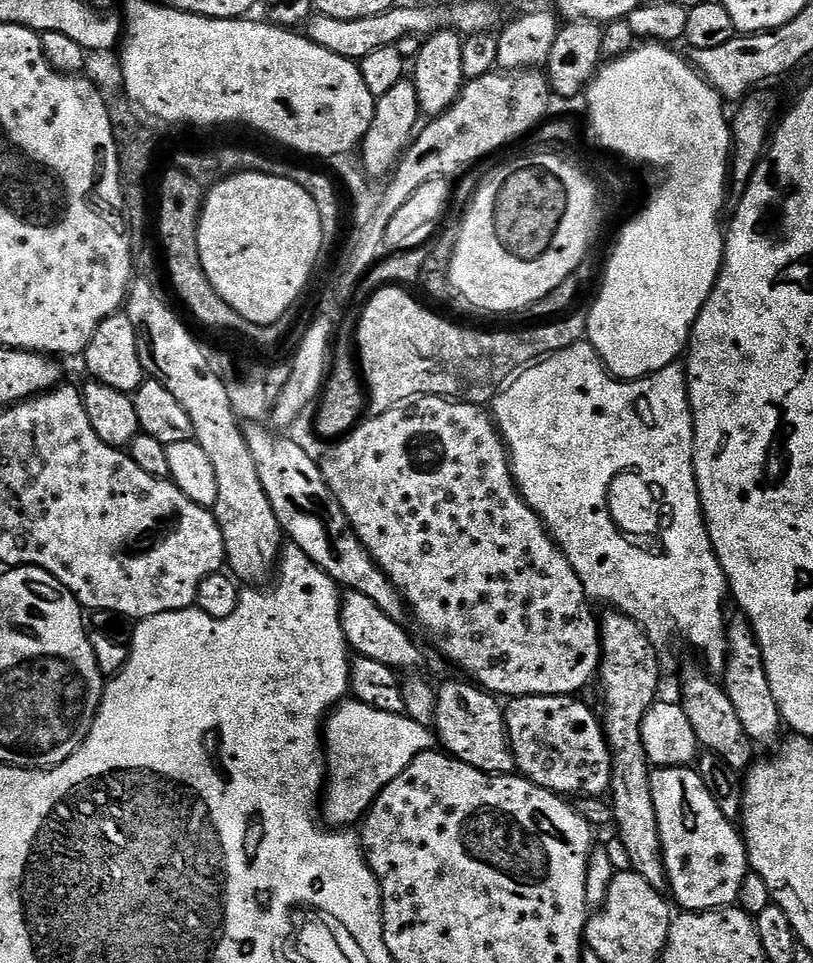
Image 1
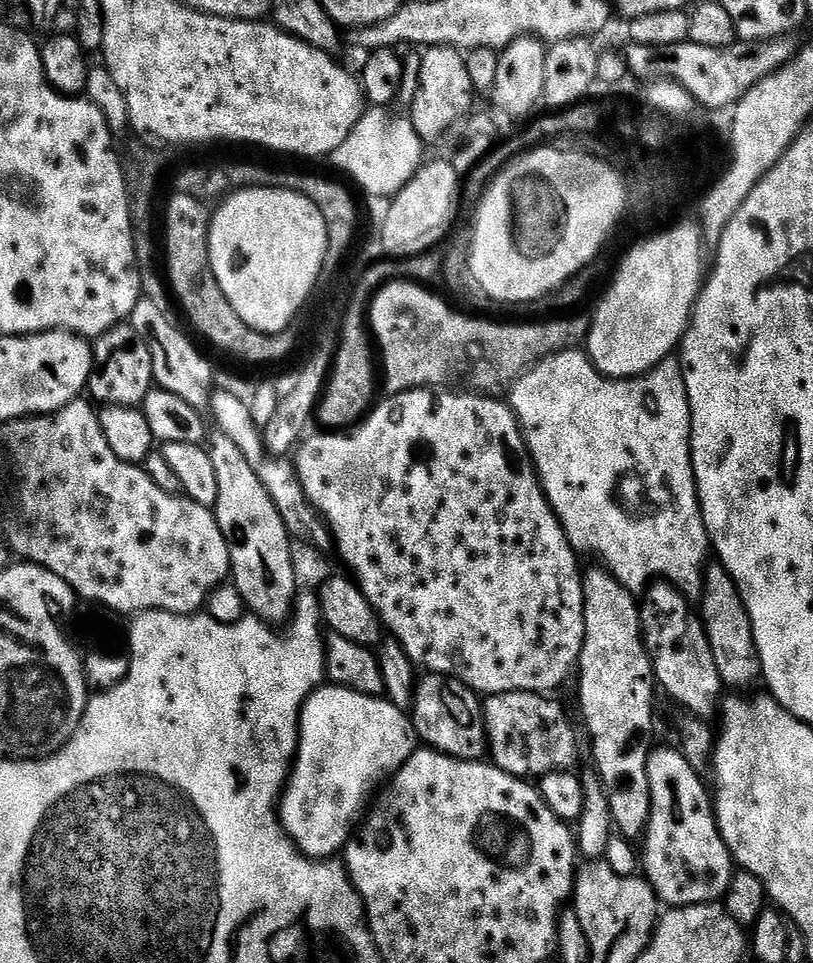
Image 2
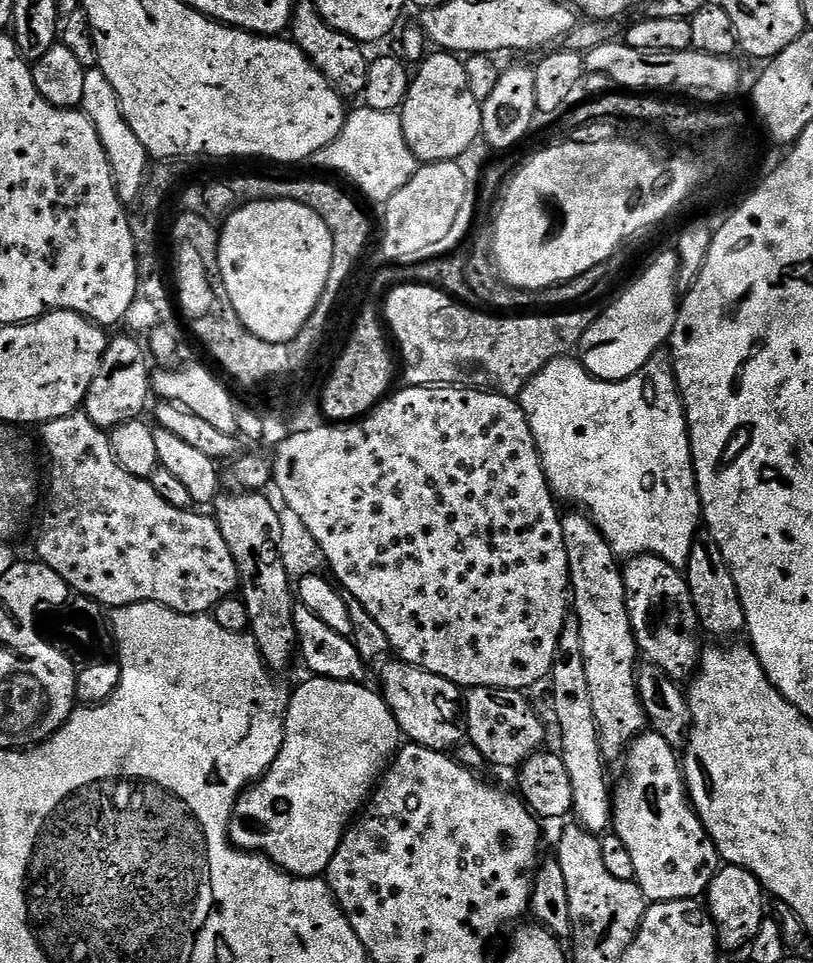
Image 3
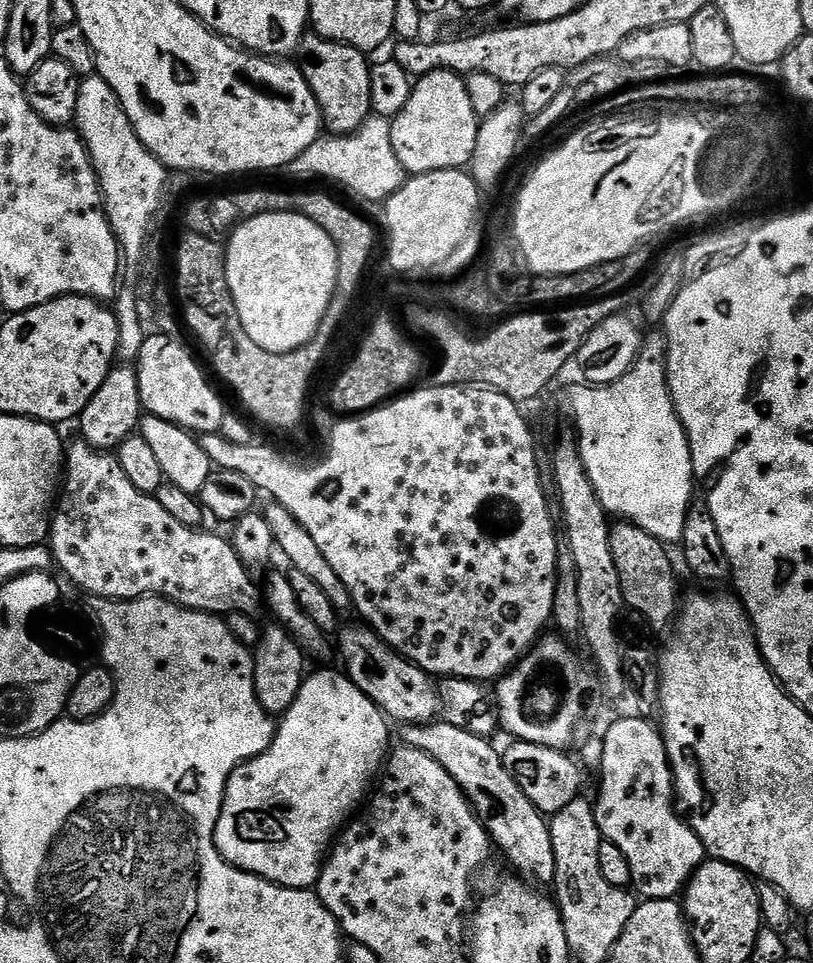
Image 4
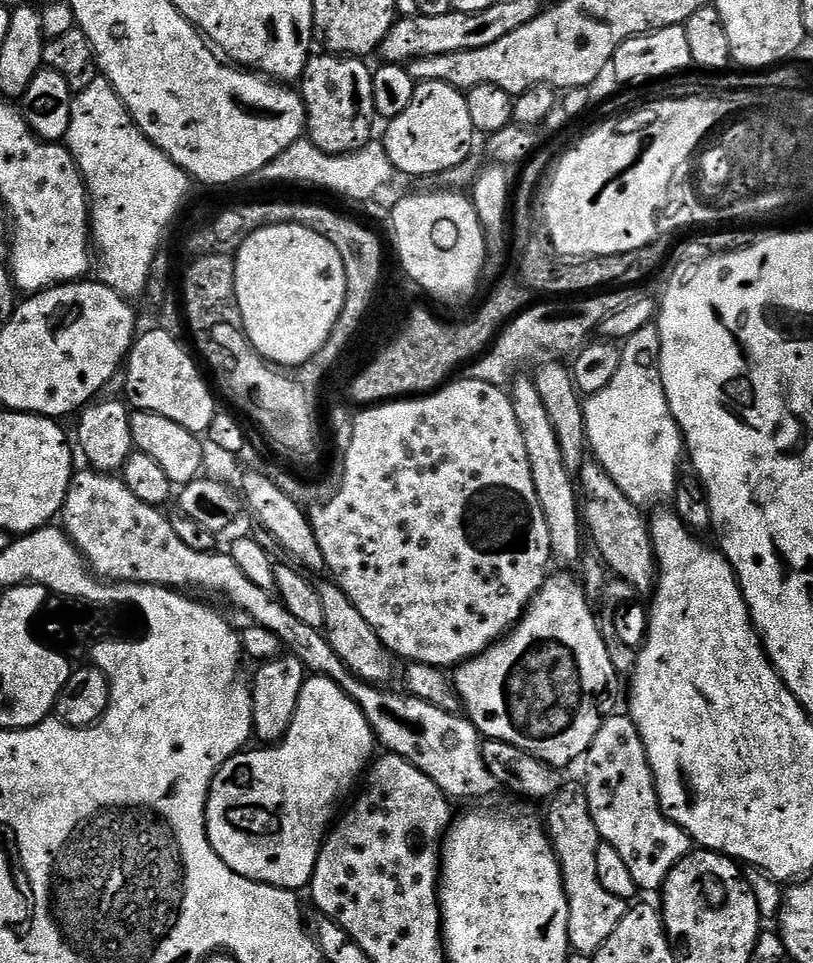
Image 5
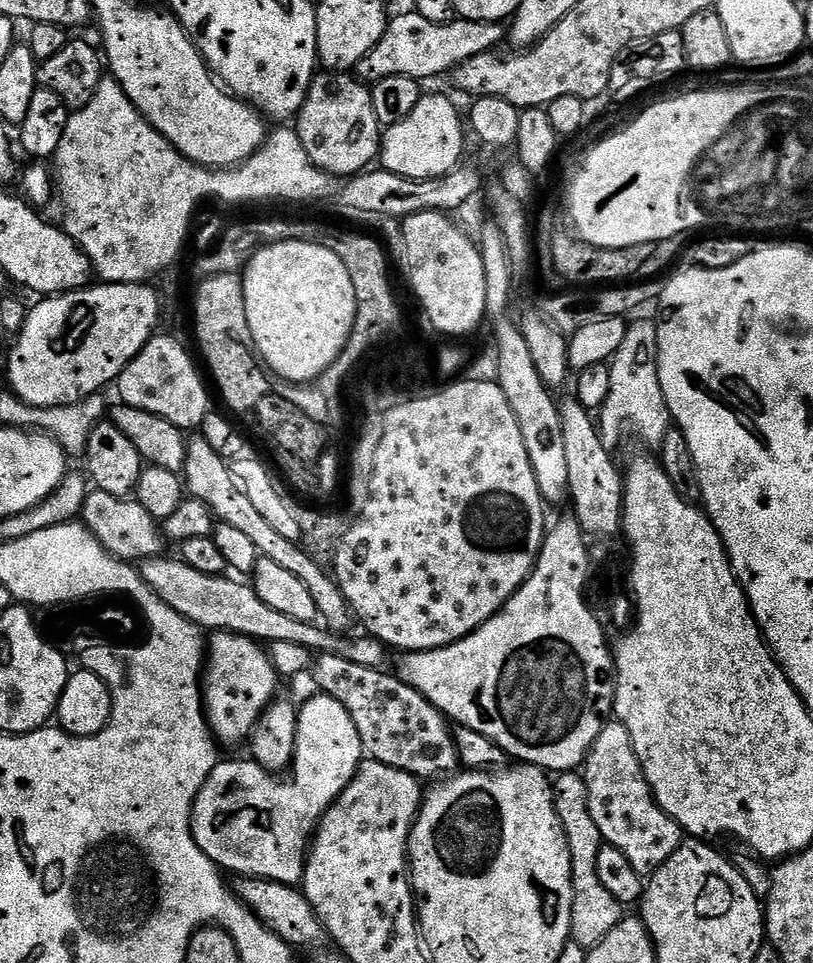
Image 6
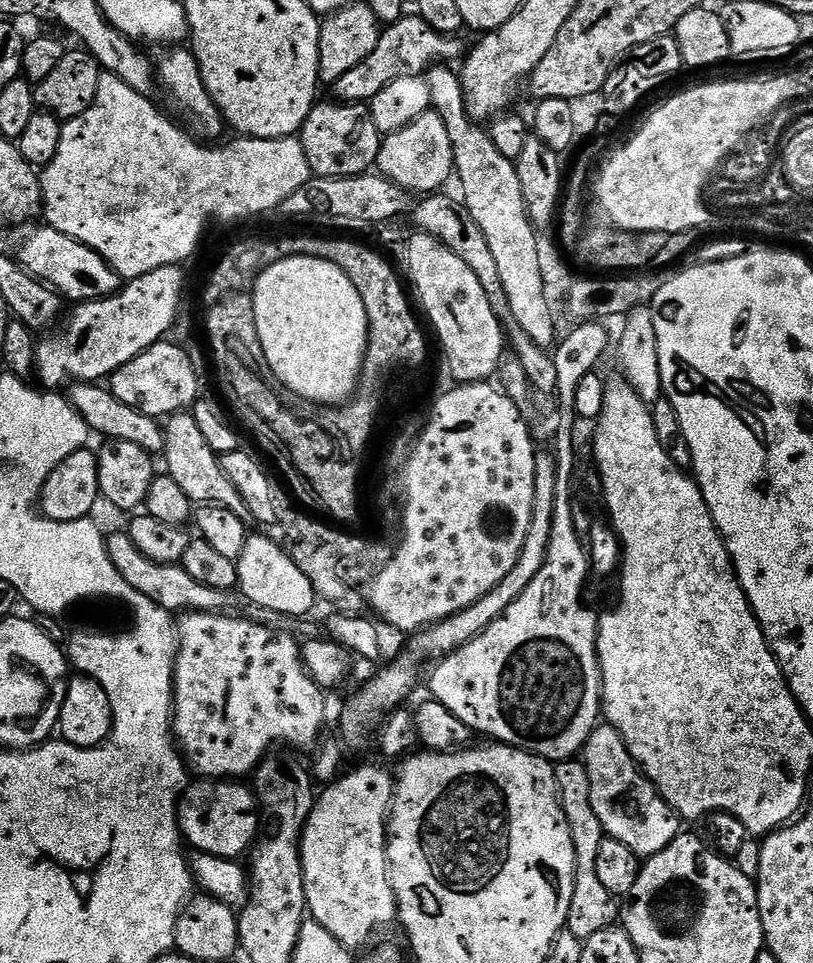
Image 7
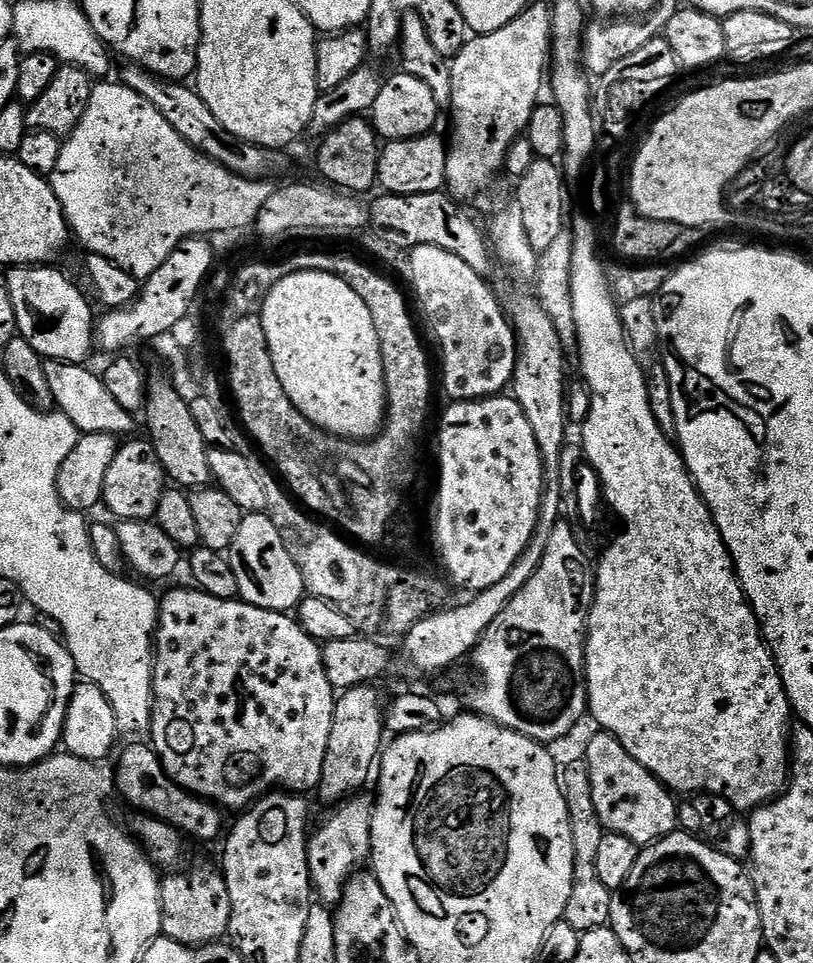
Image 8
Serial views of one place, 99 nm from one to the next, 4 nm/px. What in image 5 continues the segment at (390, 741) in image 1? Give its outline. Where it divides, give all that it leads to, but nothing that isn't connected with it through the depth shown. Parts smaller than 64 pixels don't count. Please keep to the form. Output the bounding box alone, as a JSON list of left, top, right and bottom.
[204,674,378,889]

